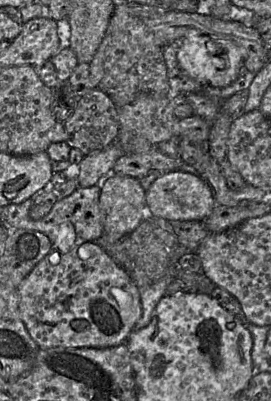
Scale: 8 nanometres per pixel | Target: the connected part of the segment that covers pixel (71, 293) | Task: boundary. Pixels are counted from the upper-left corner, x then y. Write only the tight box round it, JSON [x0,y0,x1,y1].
[17,243,142,349]

